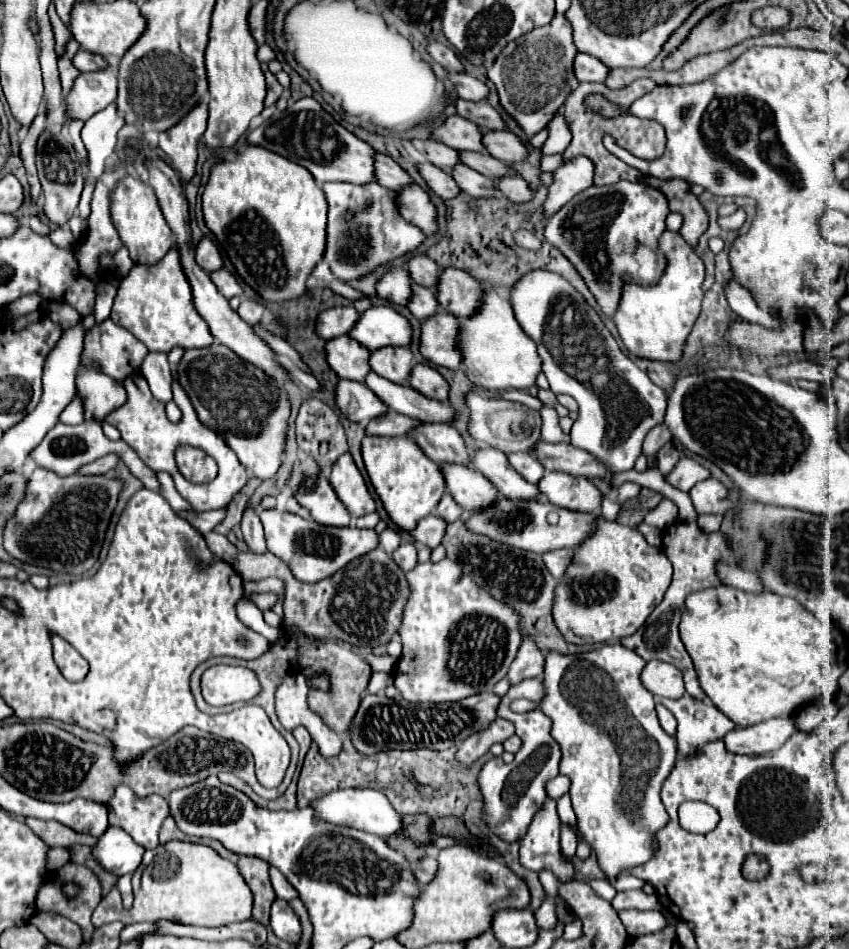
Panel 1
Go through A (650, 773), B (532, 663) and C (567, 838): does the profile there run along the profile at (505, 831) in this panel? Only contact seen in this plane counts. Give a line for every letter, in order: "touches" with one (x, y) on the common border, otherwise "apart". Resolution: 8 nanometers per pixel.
A: touches (544, 715)
B: touches (525, 680)
C: apart

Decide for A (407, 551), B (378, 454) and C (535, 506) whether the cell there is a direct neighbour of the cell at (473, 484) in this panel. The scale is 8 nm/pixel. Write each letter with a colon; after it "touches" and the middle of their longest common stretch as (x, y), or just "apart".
A: apart
B: touches (442, 477)
C: touches (484, 506)

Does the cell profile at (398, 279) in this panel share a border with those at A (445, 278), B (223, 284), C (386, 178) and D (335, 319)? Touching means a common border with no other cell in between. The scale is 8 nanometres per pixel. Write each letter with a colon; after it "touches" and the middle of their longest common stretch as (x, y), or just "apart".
A: apart
B: apart
C: apart
D: apart

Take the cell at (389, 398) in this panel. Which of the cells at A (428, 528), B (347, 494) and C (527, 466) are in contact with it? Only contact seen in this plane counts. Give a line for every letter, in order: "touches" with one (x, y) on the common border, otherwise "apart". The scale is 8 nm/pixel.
A: apart
B: apart
C: apart

